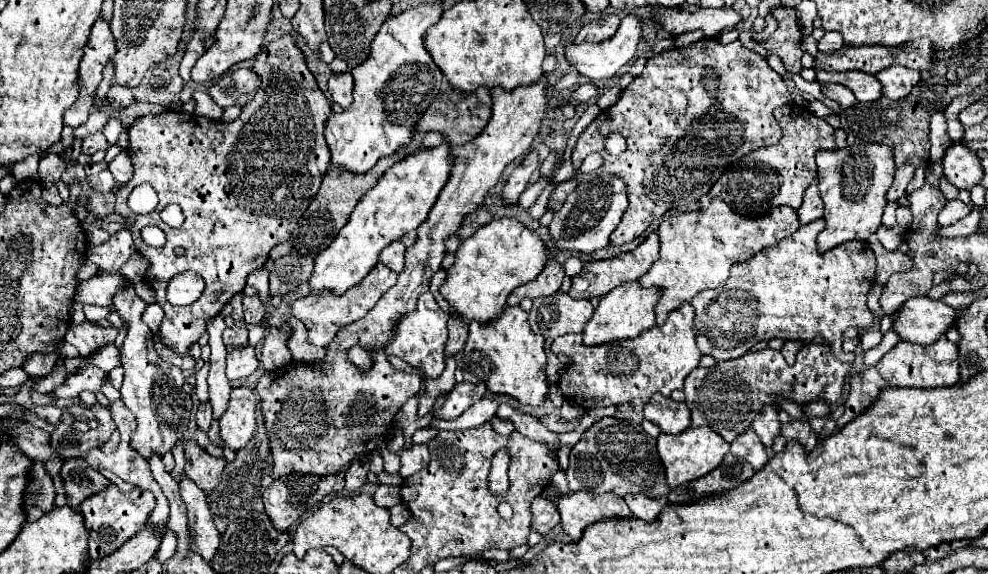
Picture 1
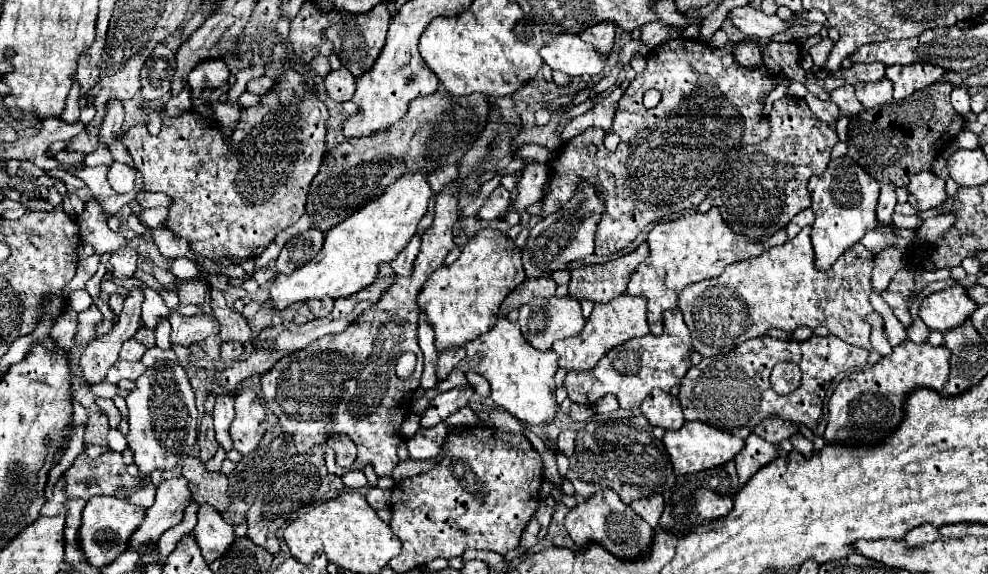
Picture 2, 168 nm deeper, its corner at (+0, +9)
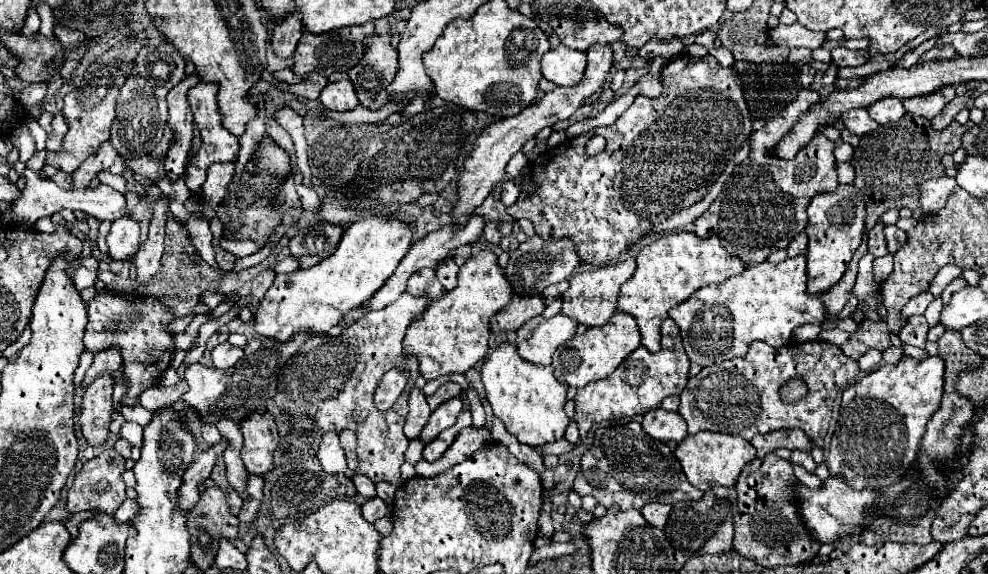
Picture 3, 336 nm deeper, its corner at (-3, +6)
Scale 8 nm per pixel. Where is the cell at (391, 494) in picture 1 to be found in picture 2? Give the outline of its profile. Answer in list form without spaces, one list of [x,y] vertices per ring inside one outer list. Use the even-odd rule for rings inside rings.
[[[370,488],[368,494],[366,494],[368,502],[370,502],[376,510],[388,508],[388,506],[390,506],[390,496],[392,496],[392,492],[390,492],[390,490],[382,490],[382,488]]]

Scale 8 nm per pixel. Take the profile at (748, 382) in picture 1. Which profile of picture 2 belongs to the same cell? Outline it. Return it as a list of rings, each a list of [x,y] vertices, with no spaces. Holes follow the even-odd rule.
[[[760,336],[760,338],[746,340],[746,344],[740,344],[726,356],[704,358],[698,366],[690,366],[690,370],[682,378],[678,400],[682,404],[686,420],[706,422],[742,440],[766,416],[782,416],[784,420],[814,428],[816,422],[822,418],[824,396],[832,380],[840,372],[866,366],[868,354],[870,354],[868,350],[852,346],[836,336],[826,336],[826,338],[812,336],[806,342]],[[784,360],[796,362],[802,370],[800,386],[786,396],[776,394],[770,384],[772,368]]]

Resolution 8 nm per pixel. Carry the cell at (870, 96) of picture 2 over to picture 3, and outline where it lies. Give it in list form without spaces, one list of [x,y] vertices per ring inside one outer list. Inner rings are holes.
[[[881,99],[881,103],[873,103],[873,107],[869,107],[867,111],[869,111],[869,115],[879,125],[897,123],[907,113],[905,107],[903,107],[903,103],[897,103],[897,99]]]

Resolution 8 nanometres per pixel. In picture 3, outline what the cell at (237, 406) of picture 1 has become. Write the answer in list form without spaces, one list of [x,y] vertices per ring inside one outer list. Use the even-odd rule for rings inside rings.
[[[255,415],[253,419],[241,423],[241,431],[245,439],[241,451],[245,469],[251,475],[267,475],[275,467],[273,453],[279,445],[279,433],[273,415]]]

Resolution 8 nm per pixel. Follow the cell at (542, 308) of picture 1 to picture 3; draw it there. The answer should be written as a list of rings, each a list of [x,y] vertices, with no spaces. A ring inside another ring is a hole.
[[[555,315],[553,319],[531,319],[517,331],[517,351],[521,359],[535,365],[549,365],[555,349],[569,341],[577,331],[573,319],[565,315]]]

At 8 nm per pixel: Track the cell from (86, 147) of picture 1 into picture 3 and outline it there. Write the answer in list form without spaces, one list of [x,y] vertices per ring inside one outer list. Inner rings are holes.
[[[127,39],[117,43],[115,47],[107,49],[107,53],[99,55],[95,63],[91,63],[81,79],[81,83],[65,95],[65,107],[63,117],[67,121],[69,131],[65,133],[63,147],[55,153],[49,153],[45,159],[45,165],[59,167],[63,173],[73,173],[77,167],[93,153],[97,153],[99,145],[109,139],[109,129],[115,115],[115,103],[121,89],[121,83],[127,79],[127,71],[133,69],[133,55],[137,55],[137,49],[143,43],[135,39]]]

